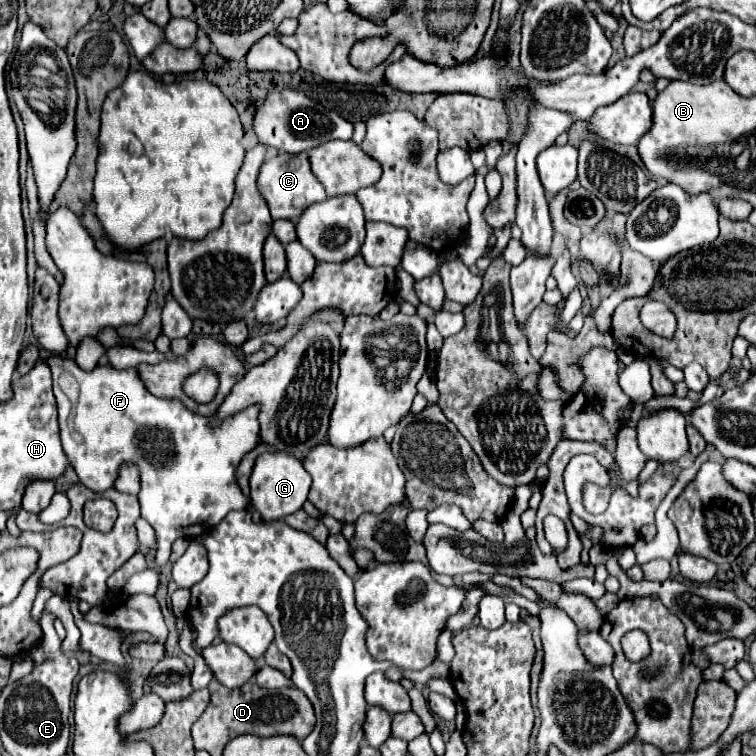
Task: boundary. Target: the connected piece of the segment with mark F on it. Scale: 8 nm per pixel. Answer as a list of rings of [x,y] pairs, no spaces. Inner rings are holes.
[[[51,356],[47,358],[47,364],[53,372],[53,394],[57,398],[59,408],[63,450],[69,458],[69,464],[75,468],[79,482],[93,492],[105,492],[113,486],[117,470],[123,462],[135,462],[141,468],[141,492],[139,492],[141,518],[145,518],[155,530],[157,538],[155,562],[159,566],[163,566],[169,560],[171,544],[179,536],[195,536],[201,534],[201,530],[211,530],[229,512],[245,510],[249,506],[247,504],[249,498],[241,492],[235,480],[235,470],[241,458],[259,444],[257,438],[259,408],[251,406],[231,416],[231,420],[225,420],[219,428],[211,428],[207,418],[193,414],[191,410],[183,408],[183,404],[179,404],[177,400],[171,402],[151,396],[151,392],[147,392],[145,384],[139,380],[135,368],[115,370],[109,364],[105,364],[97,366],[91,372],[85,372],[83,368],[77,366],[73,358],[63,356]],[[67,376],[73,378],[73,386],[71,382],[65,382]]]

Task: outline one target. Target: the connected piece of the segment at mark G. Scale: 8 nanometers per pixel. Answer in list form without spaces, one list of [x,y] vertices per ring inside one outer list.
[[[265,452],[257,458],[251,476],[251,508],[261,514],[263,522],[275,522],[291,512],[301,510],[307,500],[311,476],[305,472],[301,460],[285,452]]]

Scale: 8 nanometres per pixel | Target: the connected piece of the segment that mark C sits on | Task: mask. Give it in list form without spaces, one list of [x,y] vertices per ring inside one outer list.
[[[279,152],[275,158],[265,160],[263,166],[261,166],[261,170],[259,170],[257,188],[263,194],[263,198],[267,200],[273,220],[285,218],[285,220],[295,222],[299,216],[289,216],[289,214],[301,214],[311,204],[323,202],[327,198],[325,190],[323,190],[323,184],[313,176],[313,172],[309,168],[307,152],[303,152],[303,154],[285,154],[285,152]]]

